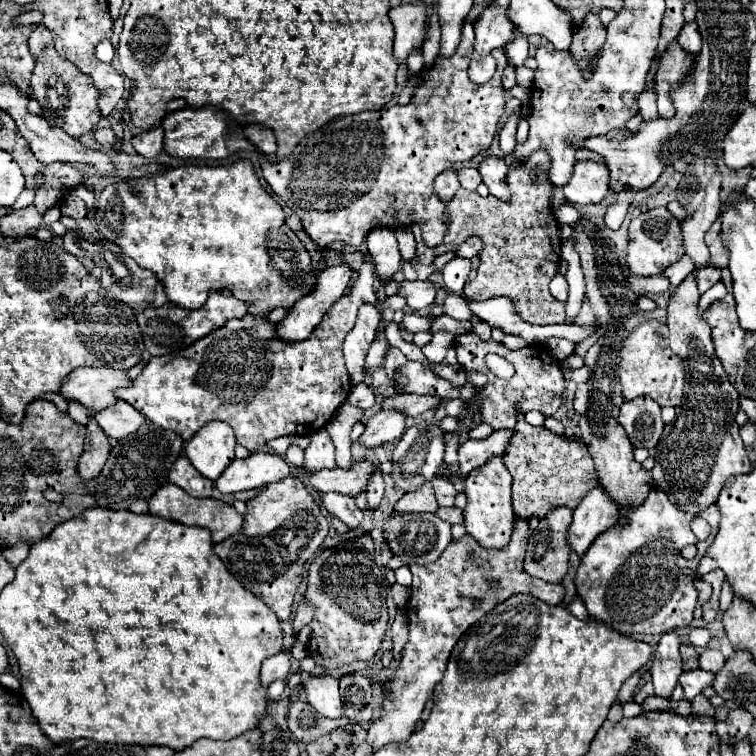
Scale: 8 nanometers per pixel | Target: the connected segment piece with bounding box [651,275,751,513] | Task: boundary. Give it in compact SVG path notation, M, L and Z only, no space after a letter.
M689 275L677 287L675 295L669 299L669 307L667 307L667 327L671 333L669 341L671 341L673 353L677 353L681 357L683 367L685 367L685 399L675 409L677 411L675 421L667 423L663 429L663 435L657 443L657 463L651 469L655 487L661 487L661 491L665 491L669 495L669 501L687 513L699 513L699 511L707 509L709 505L713 505L717 501L717 495L729 477L747 475L751 471L751 461L749 461L743 441L739 437L739 425L735 423L735 413L739 409L739 393L729 383L729 379L723 371L723 365L715 355L713 341L711 341L711 327L697 313L699 297L701 295L697 291L695 277Z

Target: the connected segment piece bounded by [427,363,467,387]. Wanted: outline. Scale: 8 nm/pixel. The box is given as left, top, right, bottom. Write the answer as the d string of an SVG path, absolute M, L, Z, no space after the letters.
M431 363L427 365L435 374L447 379L455 387L464 386L467 381L467 376L465 371L457 366L452 366L450 364L434 364Z

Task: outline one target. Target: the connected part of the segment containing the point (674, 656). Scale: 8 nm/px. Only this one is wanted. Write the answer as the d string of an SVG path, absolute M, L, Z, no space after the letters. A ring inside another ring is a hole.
M669 631L661 637L655 655L653 655L653 665L651 665L651 679L655 687L655 695L669 699L679 675L683 673L681 669L681 655L679 655L679 637Z

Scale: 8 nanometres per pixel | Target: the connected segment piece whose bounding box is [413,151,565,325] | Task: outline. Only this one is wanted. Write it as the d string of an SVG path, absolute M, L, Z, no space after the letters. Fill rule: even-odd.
M545 151L531 155L529 163L523 163L517 169L517 195L513 201L503 203L495 197L481 197L459 189L459 193L449 201L451 229L443 245L429 249L423 245L421 231L413 229L417 241L417 257L427 259L433 255L442 255L445 251L457 251L461 243L469 237L479 237L485 245L479 253L479 269L475 279L464 287L463 296L469 301L483 301L497 295L507 295L513 299L519 315L527 323L535 325L557 325L565 323L565 303L557 301L549 293L549 283L557 273L561 237L559 227L551 209L551 193L557 189L545 177L543 161L547 159ZM541 181L541 185L539 185Z

